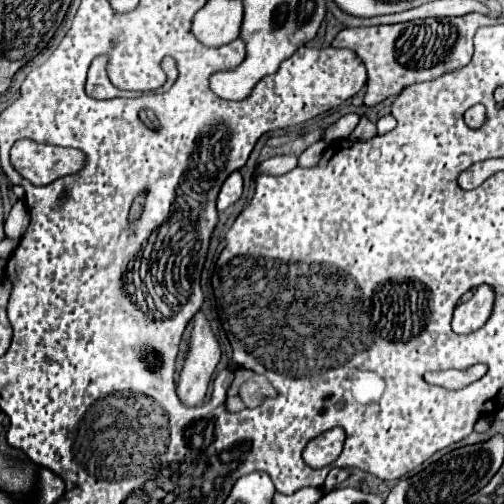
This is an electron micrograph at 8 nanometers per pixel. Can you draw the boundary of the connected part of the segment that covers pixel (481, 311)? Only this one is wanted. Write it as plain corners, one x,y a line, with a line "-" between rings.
480,285
470,301
460,303
456,307
454,319
452,319
452,329
456,333
472,333
472,331
480,329
492,315
494,299
496,299
494,287

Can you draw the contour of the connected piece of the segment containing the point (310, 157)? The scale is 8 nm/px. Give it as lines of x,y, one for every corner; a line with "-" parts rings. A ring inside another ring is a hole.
324,141
312,143
306,151
300,153
298,165
300,165
300,167
312,167
312,165
316,165
316,163
322,159
322,151
324,151
324,149
326,149
326,143
324,143

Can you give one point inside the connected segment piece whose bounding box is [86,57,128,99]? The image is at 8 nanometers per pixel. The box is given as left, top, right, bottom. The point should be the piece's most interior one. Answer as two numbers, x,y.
98,85

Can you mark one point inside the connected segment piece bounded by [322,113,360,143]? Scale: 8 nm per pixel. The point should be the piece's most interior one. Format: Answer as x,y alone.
345,125

